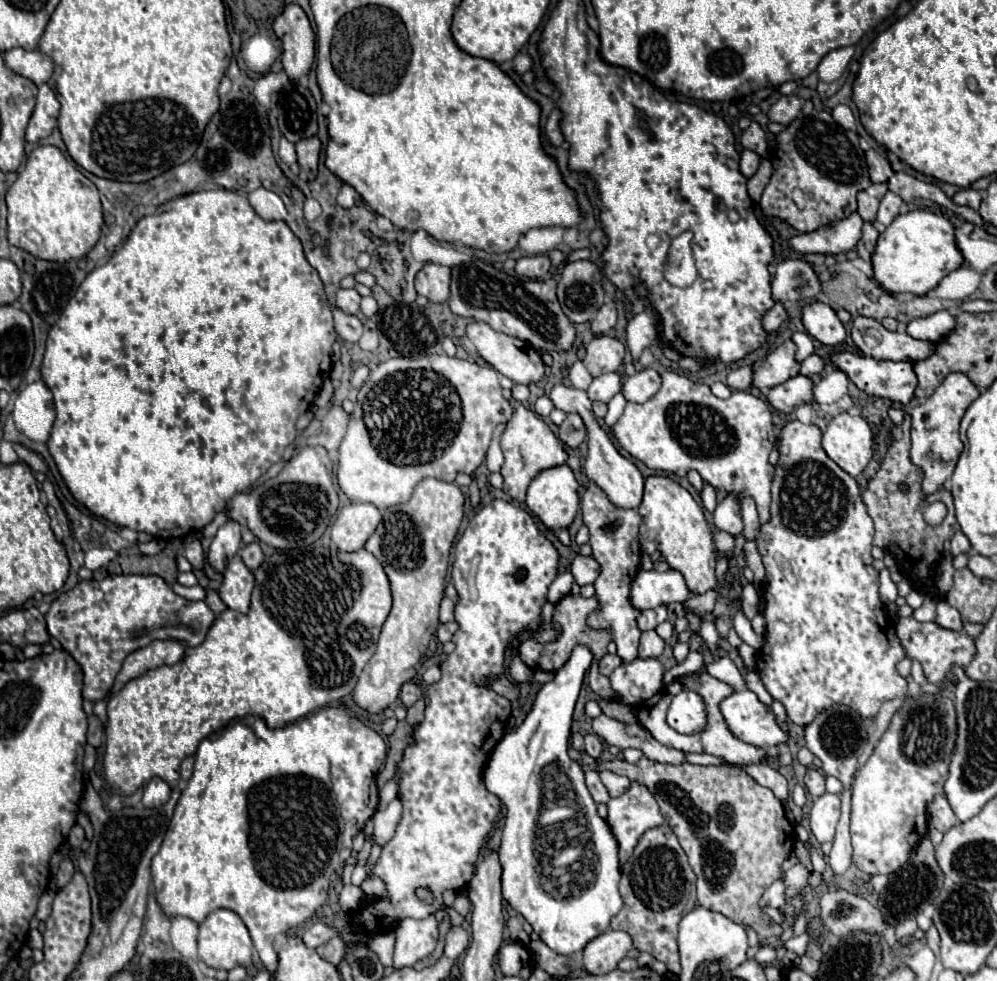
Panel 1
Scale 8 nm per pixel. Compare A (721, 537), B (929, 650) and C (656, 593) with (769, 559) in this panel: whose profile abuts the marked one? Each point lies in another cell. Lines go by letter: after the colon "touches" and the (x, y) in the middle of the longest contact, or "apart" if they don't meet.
A: apart
B: touches (899, 638)
C: apart

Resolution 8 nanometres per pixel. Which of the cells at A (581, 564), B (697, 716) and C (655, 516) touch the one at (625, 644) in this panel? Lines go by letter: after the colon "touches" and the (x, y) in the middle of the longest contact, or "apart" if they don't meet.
A: touches (599, 568)
B: apart
C: touches (639, 529)

